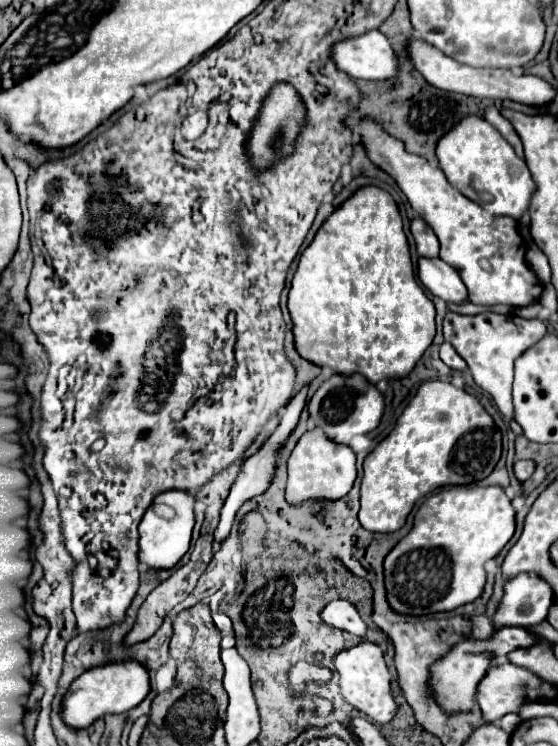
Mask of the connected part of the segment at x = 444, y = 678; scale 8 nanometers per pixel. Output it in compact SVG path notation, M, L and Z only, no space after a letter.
M506 626L502 630L496 630L486 640L470 638L470 640L458 644L458 646L454 646L452 652L448 652L442 660L438 660L432 666L430 686L434 688L436 700L442 704L442 708L446 712L472 710L472 698L476 694L476 688L478 688L480 680L484 678L486 670L490 668L492 660L494 658L506 658L512 650L516 650L516 648L530 648L534 644L538 644L538 636L530 634L528 630L524 630L520 626Z

